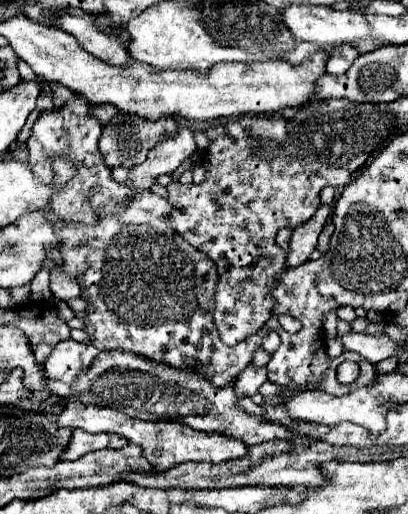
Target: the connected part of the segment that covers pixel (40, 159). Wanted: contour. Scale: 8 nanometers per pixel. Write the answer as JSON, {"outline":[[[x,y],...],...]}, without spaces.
{"outline":[[[75,94],[65,106],[39,114],[31,138],[27,140],[29,162],[33,166],[37,182],[53,182],[49,166],[49,156],[53,154],[65,154],[77,166],[77,176],[53,194],[47,218],[55,224],[57,234],[63,242],[61,256],[65,260],[65,270],[79,280],[81,296],[83,300],[87,300],[89,316],[85,318],[85,332],[89,334],[91,342],[77,344],[71,338],[61,342],[45,362],[47,378],[71,384],[79,372],[89,368],[89,364],[101,354],[101,350],[121,350],[157,360],[177,370],[197,370],[197,374],[213,380],[215,388],[225,388],[237,378],[237,348],[229,348],[221,342],[217,326],[213,322],[213,294],[219,282],[217,268],[205,254],[189,246],[189,242],[185,242],[169,226],[169,214],[173,212],[173,206],[169,206],[167,198],[161,198],[151,190],[131,190],[129,186],[117,184],[111,178],[111,170],[103,164],[103,156],[97,146],[101,124],[95,116],[91,116],[91,110],[93,104],[89,104],[89,100],[81,94]]]}

